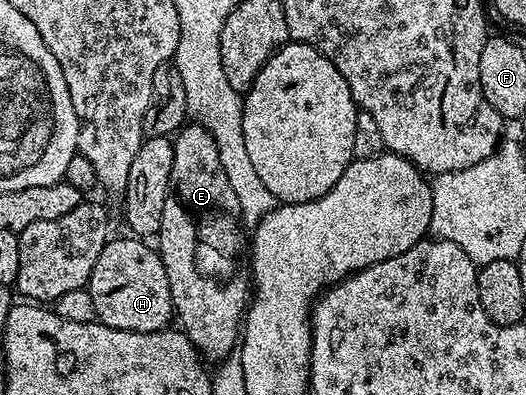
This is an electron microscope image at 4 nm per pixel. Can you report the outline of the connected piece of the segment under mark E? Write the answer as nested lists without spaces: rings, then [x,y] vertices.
[[[187,124],[173,135],[171,192],[164,200],[164,212],[156,235],[156,249],[168,272],[168,284],[174,301],[177,325],[197,348],[207,363],[221,364],[235,353],[243,332],[248,299],[252,294],[252,275],[248,265],[248,238],[242,235],[244,223],[240,212],[240,200],[228,184],[228,176],[220,165],[220,152],[216,152],[216,140],[204,127]]]

